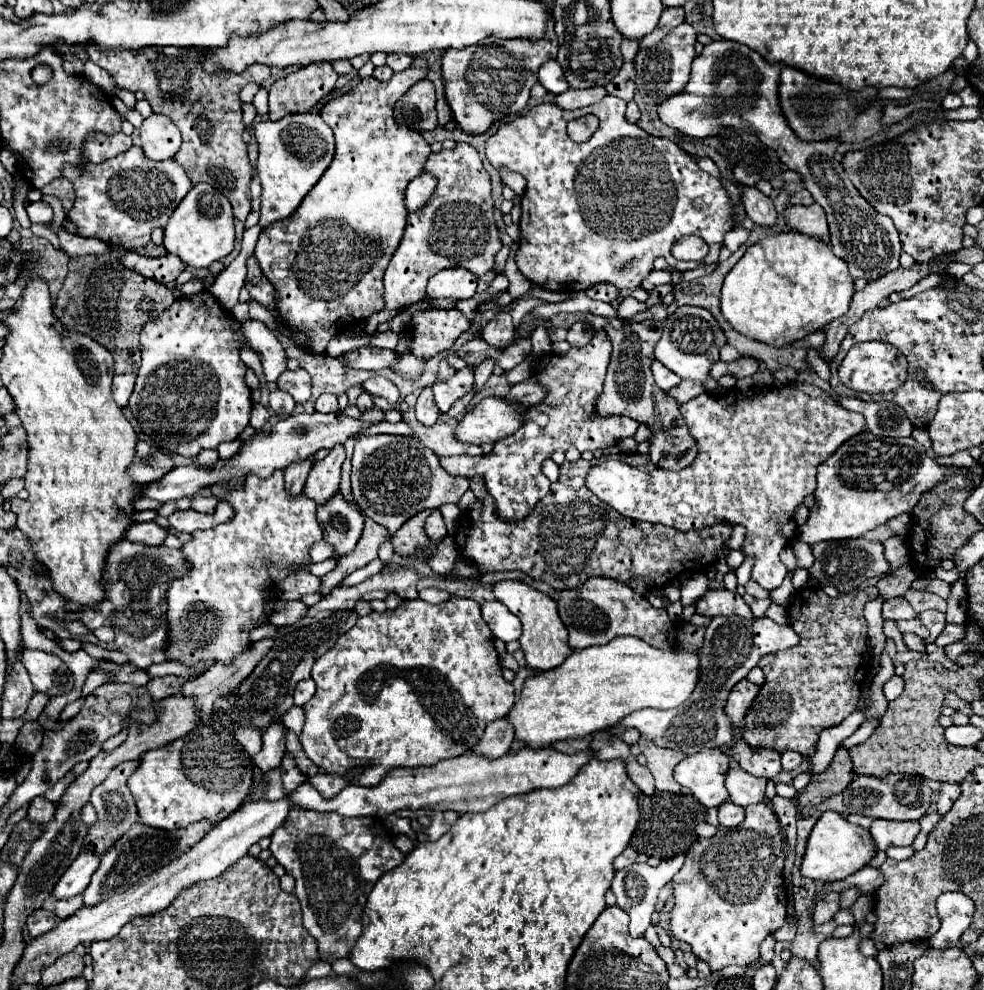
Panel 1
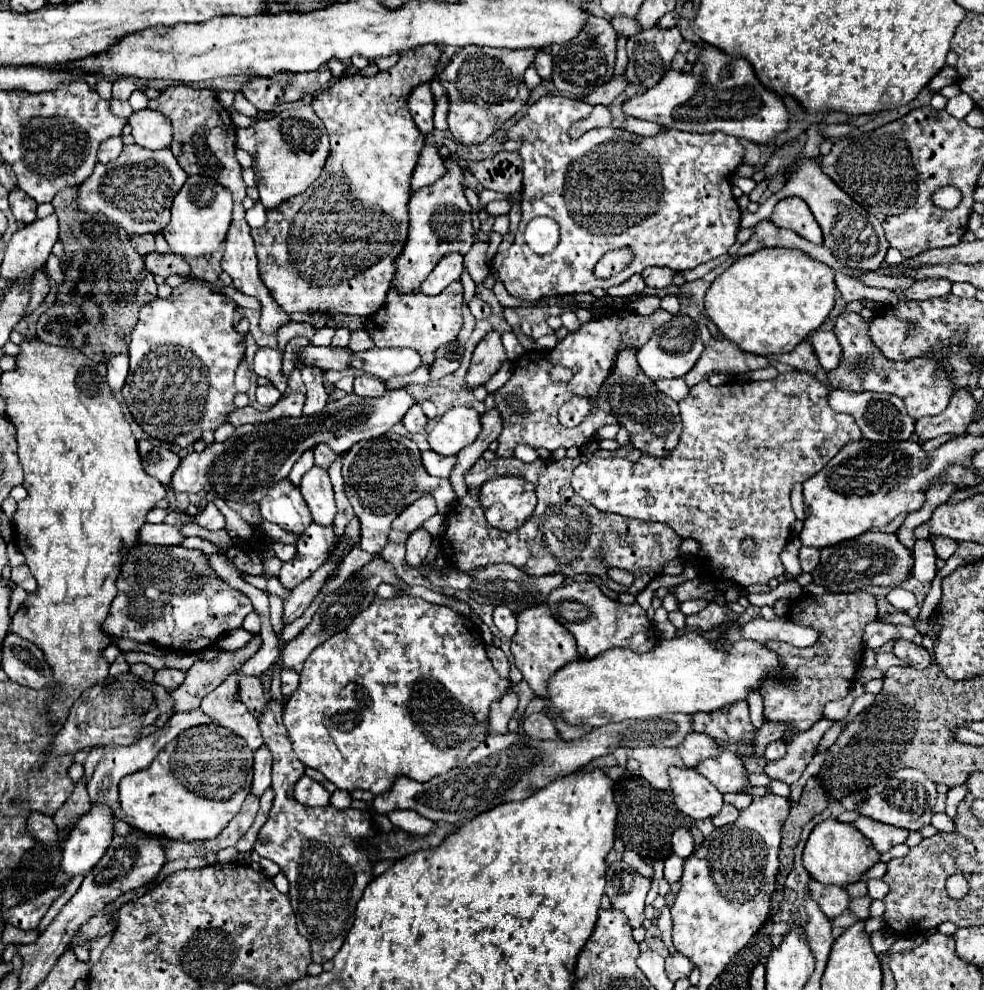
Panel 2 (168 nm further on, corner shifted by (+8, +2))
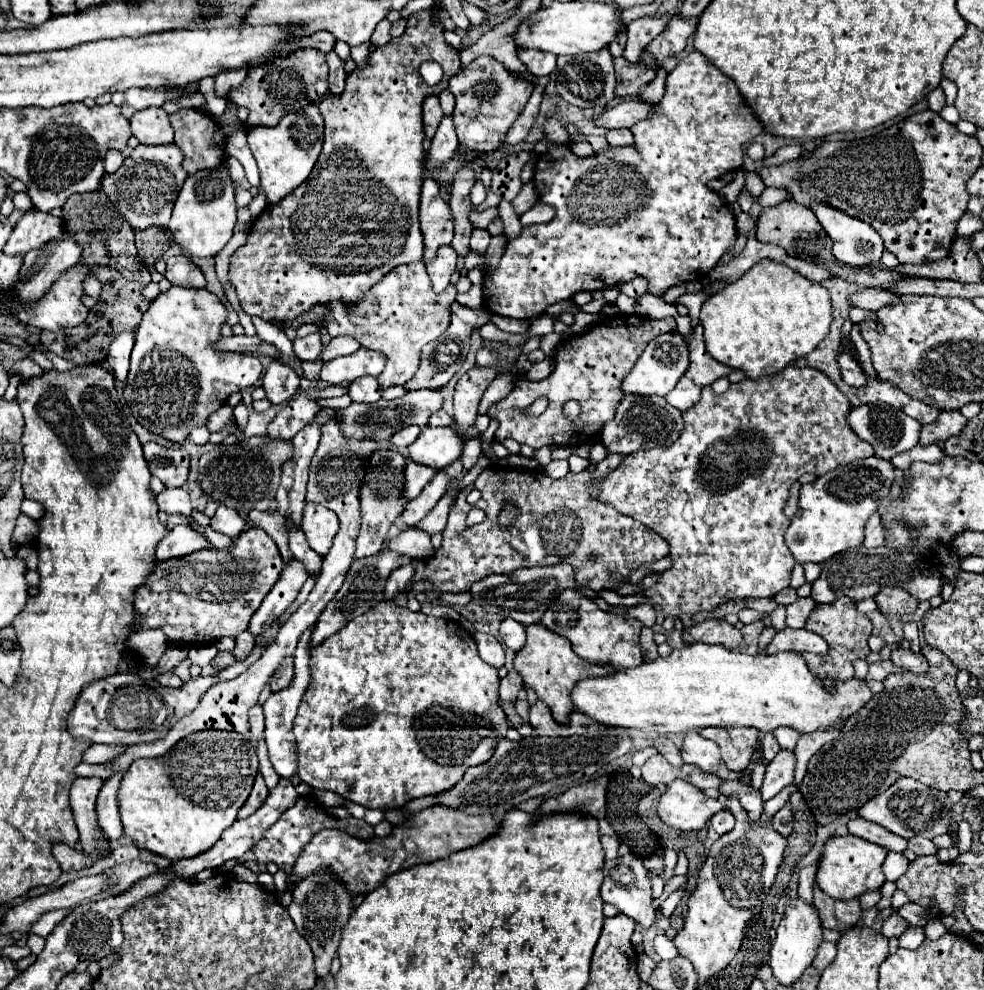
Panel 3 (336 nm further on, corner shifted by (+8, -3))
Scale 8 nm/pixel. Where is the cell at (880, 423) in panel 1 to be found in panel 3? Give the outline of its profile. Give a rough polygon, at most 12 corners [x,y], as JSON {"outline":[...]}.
{"outline":[[886,405],[854,407],[852,429],[876,457],[918,443],[920,423]]}

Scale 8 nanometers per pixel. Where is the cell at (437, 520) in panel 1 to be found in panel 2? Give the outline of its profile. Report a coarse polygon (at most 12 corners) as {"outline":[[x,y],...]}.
{"outline":[[414,530],[406,542],[406,564],[418,566],[426,558],[432,536]]}

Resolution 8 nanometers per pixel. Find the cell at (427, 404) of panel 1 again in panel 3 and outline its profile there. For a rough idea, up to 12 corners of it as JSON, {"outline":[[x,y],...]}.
{"outline":[[420,427],[400,429],[390,437],[394,447],[408,447],[420,435]]}

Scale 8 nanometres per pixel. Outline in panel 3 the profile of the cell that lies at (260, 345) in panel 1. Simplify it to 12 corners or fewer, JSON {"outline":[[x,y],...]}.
{"outline":[[274,361],[262,377],[266,399],[286,403],[298,391],[300,377]]}

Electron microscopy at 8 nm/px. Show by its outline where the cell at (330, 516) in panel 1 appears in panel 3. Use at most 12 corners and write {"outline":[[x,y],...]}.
{"outline":[[294,559],[252,615],[258,637],[296,599],[306,571]]}

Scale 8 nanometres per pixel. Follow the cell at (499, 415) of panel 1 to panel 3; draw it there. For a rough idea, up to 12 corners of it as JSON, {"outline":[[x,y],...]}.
{"outline":[[424,427],[408,447],[414,463],[442,469],[462,457],[452,427]]}

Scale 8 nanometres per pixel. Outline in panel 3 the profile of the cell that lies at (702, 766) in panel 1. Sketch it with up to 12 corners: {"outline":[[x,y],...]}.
{"outline":[[682,779],[656,805],[674,831],[702,829],[722,809]]}

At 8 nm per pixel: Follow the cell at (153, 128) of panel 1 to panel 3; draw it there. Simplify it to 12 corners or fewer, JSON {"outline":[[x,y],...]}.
{"outline":[[162,107],[136,111],[132,135],[144,145],[168,145],[174,137]]}

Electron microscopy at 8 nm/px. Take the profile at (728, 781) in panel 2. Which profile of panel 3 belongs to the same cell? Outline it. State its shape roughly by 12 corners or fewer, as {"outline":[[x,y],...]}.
{"outline":[[698,731],[684,735],[682,759],[706,773],[722,763],[718,745]]}

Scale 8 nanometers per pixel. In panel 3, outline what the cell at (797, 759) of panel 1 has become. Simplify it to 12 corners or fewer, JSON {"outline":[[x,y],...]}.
{"outline":[[772,733],[762,737],[762,755],[770,763],[778,751],[776,737]]}

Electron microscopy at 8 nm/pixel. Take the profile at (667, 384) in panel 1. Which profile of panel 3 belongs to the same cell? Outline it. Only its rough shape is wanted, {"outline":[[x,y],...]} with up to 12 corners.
{"outline":[[682,377],[666,401],[688,411],[700,401],[700,387]]}

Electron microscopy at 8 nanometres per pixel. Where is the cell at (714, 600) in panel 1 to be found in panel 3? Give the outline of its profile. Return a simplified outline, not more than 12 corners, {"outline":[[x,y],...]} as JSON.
{"outline":[[706,619],[682,631],[682,641],[736,649],[742,635],[722,619]]}

